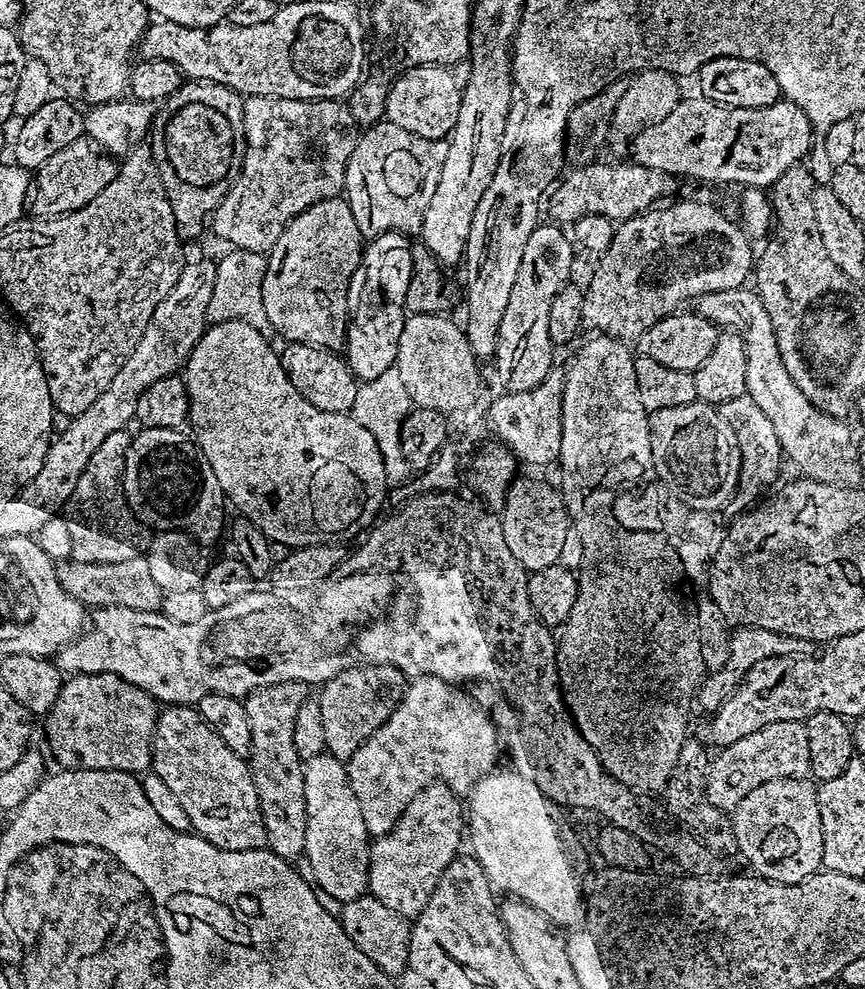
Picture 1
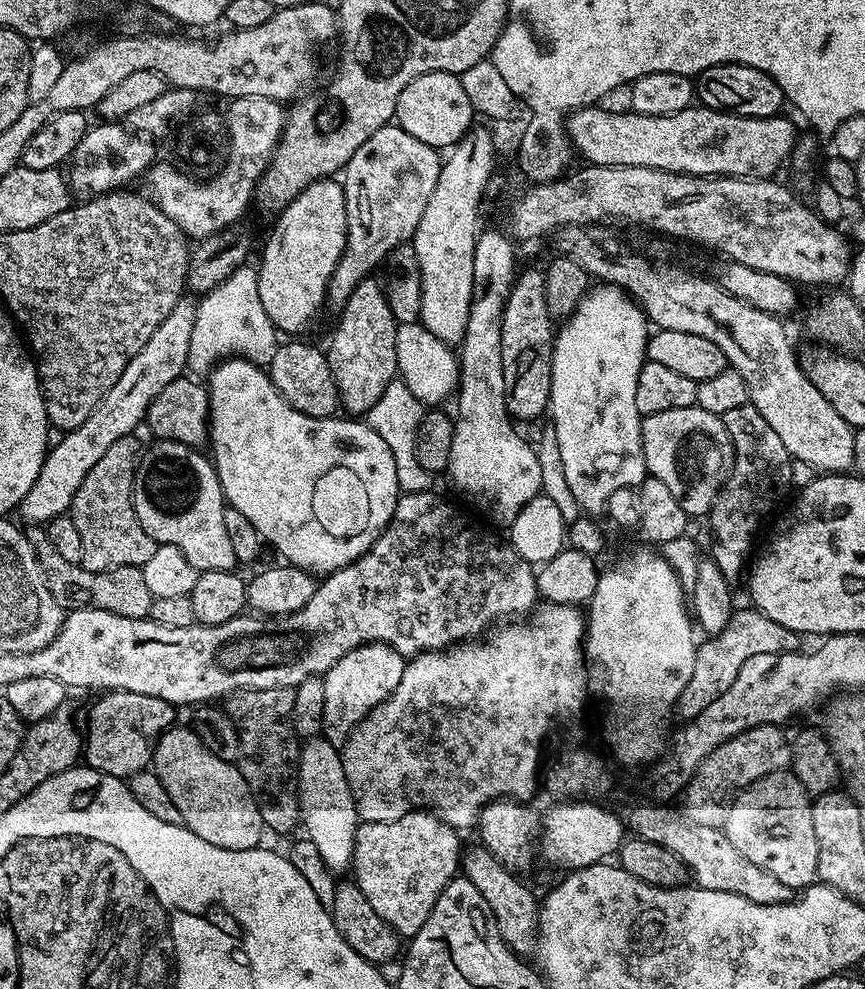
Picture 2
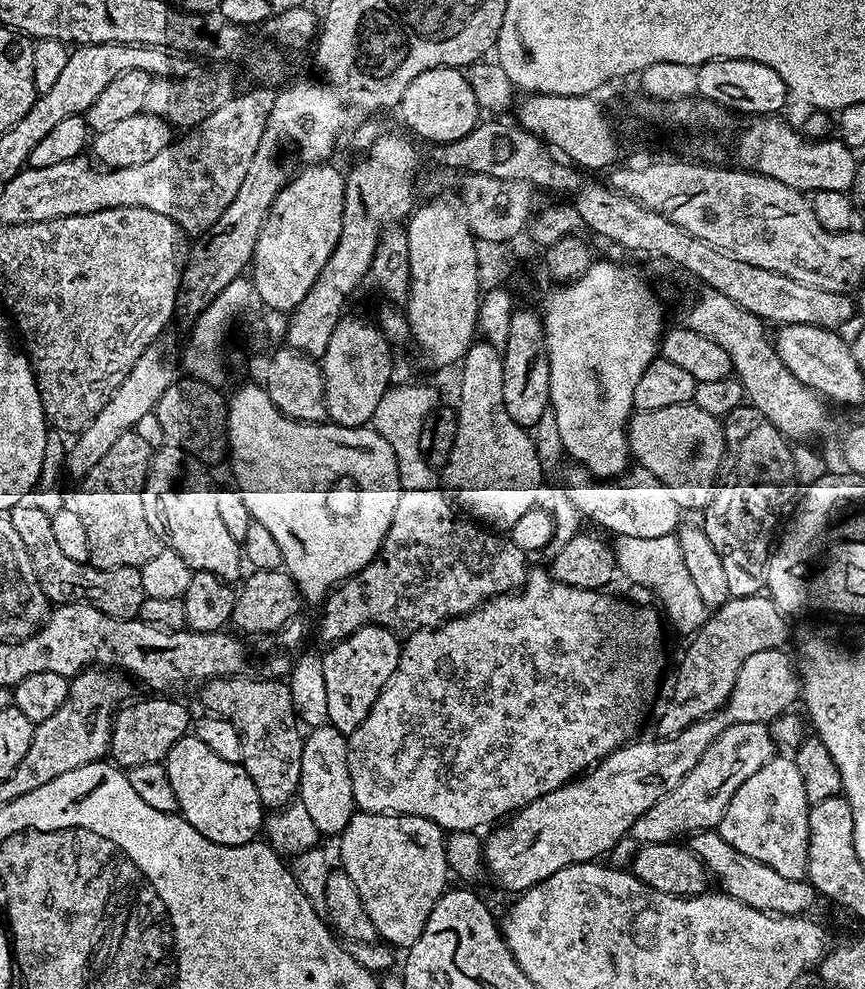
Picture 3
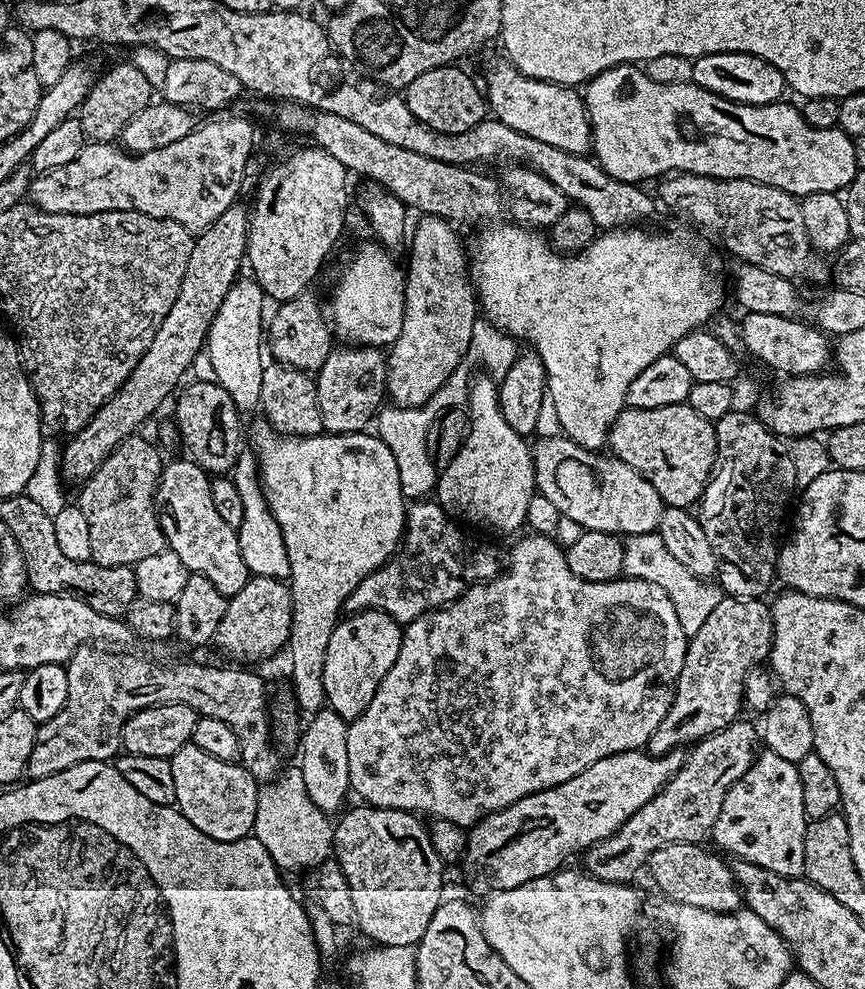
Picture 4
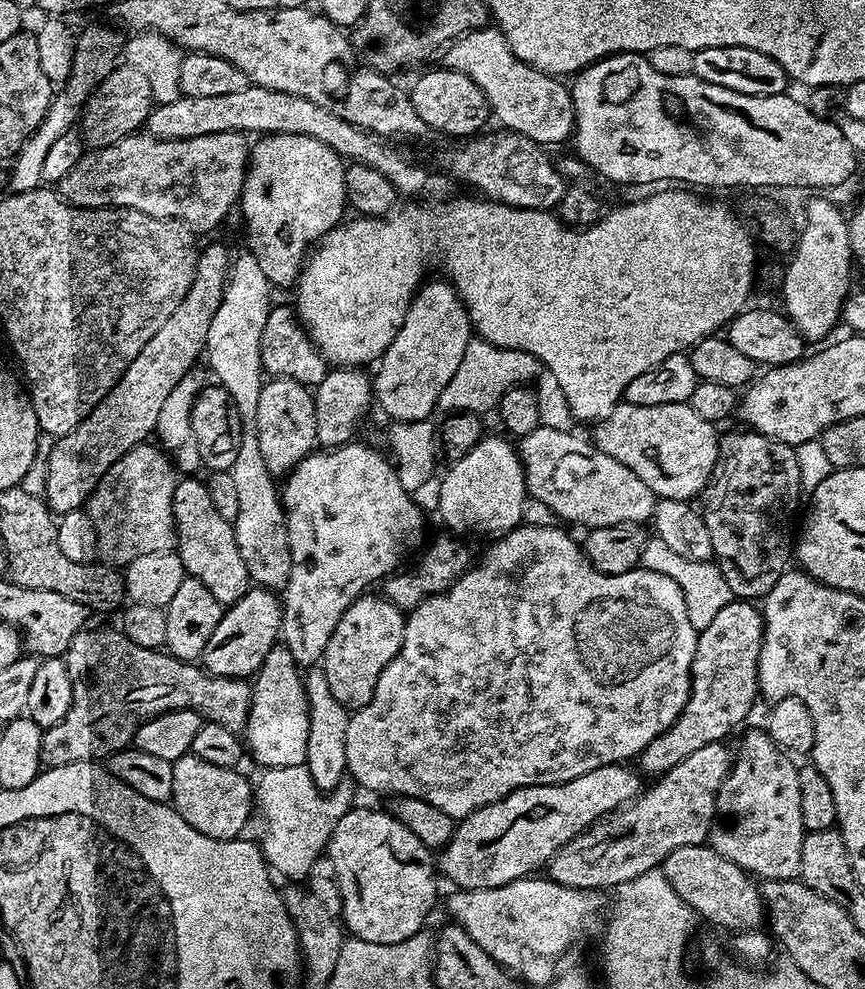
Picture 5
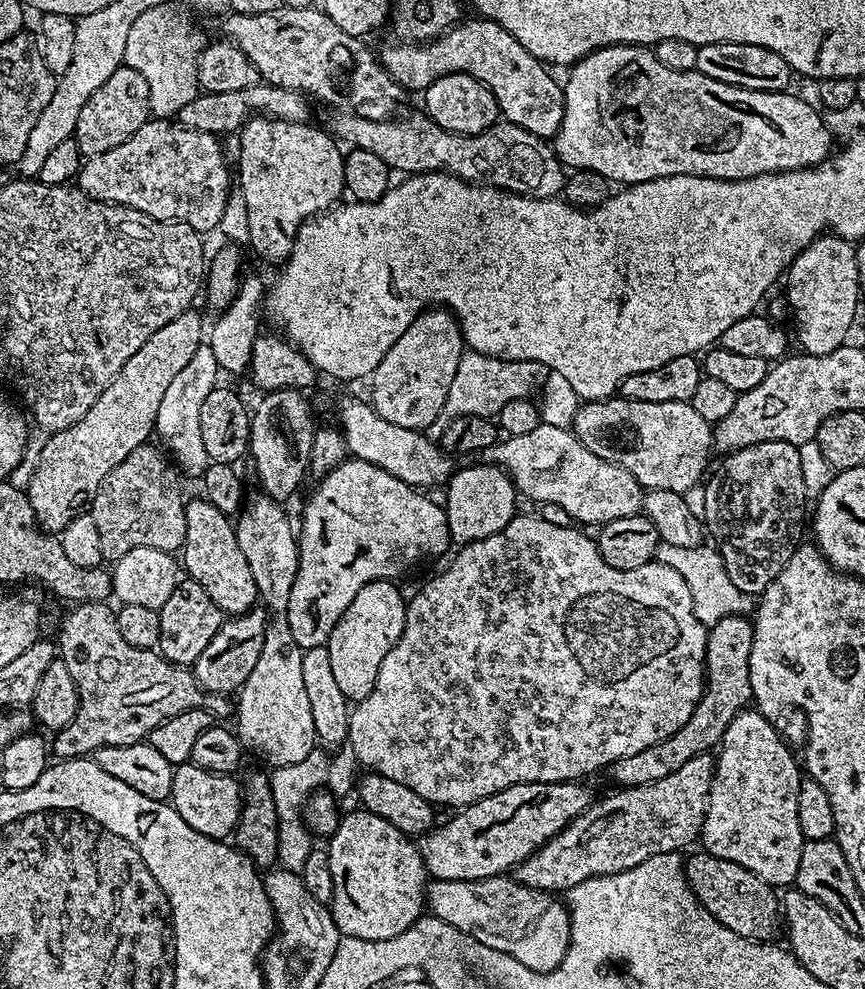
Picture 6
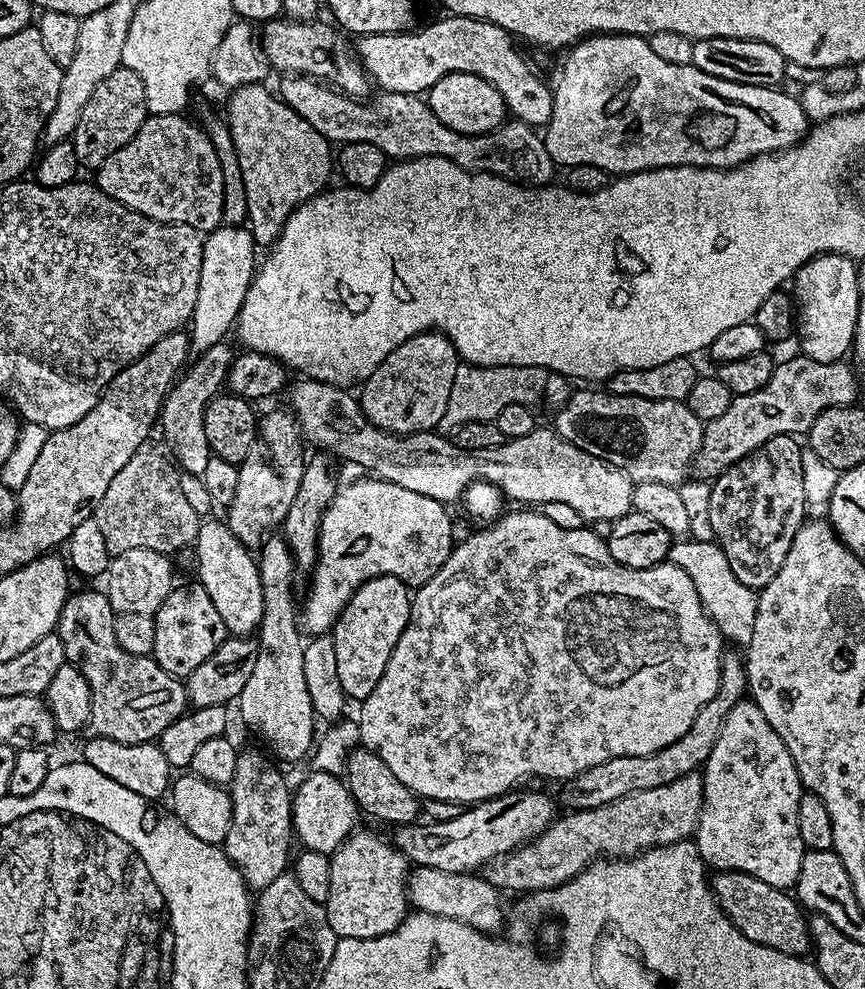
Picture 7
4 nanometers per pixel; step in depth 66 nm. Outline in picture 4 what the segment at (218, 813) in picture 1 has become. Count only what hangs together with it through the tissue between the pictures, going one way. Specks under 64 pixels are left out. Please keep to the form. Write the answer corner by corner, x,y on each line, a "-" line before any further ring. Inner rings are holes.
194,743
182,746
182,750
178,750
178,754
174,754
170,759
174,770
175,807
195,828
202,830
202,834
222,842
241,840
253,831
259,798
258,783
242,763
222,762
222,758
213,758
211,754
206,754
206,750
198,750

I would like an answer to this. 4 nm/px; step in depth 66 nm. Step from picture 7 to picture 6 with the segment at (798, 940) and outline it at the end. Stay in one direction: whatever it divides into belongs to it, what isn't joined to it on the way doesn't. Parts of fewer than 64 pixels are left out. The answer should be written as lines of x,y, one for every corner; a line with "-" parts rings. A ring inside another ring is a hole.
703,850
697,852
685,859
685,872
688,884
701,907
739,937
755,943
773,941
776,930
783,925
782,904
775,887
736,862
709,856

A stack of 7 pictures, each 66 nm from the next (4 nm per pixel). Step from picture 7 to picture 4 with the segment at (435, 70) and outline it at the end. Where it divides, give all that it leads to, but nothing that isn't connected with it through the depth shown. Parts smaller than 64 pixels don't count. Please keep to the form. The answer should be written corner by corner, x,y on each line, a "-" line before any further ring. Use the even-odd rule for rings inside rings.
501,58
485,70
482,84
491,115
510,126
510,130
518,130
518,134
538,138
538,142
558,146
558,150
570,154
583,156
591,149
592,127
588,111
584,108
583,95
575,87
530,78
519,72
507,58

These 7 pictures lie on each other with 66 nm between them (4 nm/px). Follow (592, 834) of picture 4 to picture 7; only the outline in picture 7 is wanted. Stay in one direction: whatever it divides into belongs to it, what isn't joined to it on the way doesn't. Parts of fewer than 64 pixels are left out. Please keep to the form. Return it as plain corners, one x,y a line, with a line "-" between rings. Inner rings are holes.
512,790
503,796
495,796
493,800
482,800
473,804
467,810
460,810
453,820
436,820
433,824
402,824
395,829
394,843
408,859
409,865
421,868
430,866
447,872
475,873
483,869
494,858
527,844
535,836
540,836
557,819
556,804
544,792
520,792

